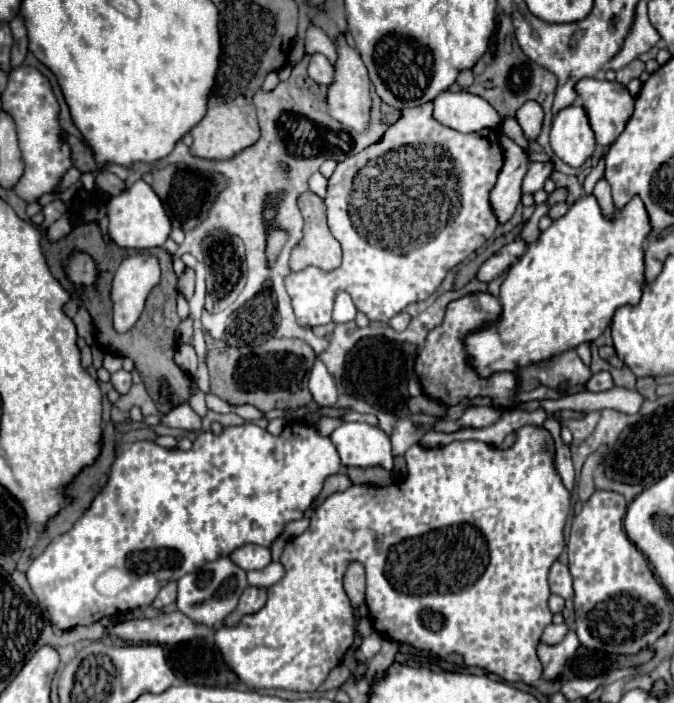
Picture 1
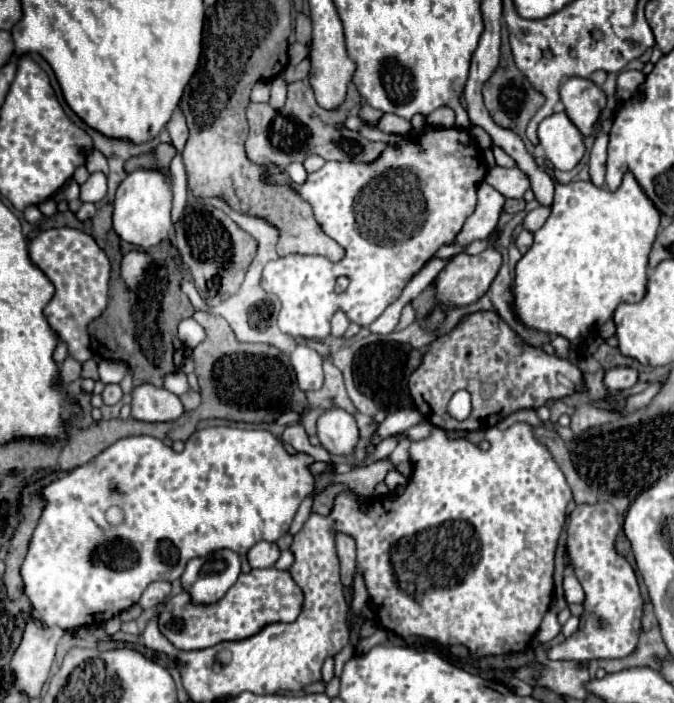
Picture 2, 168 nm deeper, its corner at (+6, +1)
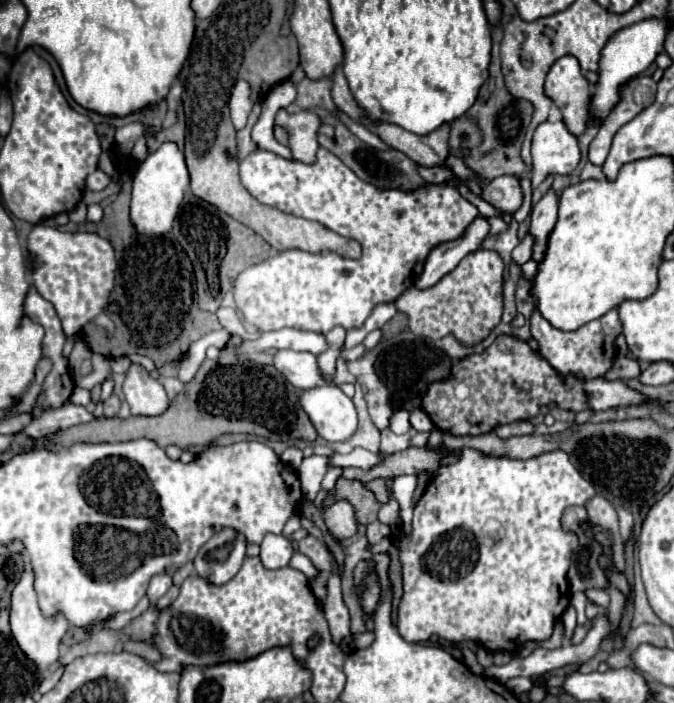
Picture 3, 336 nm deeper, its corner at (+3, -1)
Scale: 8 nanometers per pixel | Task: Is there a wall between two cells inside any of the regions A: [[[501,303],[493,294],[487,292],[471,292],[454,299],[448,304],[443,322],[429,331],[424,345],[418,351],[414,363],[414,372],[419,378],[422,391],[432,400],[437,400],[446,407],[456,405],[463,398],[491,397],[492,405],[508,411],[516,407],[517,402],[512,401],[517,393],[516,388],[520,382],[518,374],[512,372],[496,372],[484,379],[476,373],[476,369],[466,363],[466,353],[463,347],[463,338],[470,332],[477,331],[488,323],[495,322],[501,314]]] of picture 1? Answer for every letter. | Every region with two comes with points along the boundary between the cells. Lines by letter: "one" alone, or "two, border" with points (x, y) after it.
A: one

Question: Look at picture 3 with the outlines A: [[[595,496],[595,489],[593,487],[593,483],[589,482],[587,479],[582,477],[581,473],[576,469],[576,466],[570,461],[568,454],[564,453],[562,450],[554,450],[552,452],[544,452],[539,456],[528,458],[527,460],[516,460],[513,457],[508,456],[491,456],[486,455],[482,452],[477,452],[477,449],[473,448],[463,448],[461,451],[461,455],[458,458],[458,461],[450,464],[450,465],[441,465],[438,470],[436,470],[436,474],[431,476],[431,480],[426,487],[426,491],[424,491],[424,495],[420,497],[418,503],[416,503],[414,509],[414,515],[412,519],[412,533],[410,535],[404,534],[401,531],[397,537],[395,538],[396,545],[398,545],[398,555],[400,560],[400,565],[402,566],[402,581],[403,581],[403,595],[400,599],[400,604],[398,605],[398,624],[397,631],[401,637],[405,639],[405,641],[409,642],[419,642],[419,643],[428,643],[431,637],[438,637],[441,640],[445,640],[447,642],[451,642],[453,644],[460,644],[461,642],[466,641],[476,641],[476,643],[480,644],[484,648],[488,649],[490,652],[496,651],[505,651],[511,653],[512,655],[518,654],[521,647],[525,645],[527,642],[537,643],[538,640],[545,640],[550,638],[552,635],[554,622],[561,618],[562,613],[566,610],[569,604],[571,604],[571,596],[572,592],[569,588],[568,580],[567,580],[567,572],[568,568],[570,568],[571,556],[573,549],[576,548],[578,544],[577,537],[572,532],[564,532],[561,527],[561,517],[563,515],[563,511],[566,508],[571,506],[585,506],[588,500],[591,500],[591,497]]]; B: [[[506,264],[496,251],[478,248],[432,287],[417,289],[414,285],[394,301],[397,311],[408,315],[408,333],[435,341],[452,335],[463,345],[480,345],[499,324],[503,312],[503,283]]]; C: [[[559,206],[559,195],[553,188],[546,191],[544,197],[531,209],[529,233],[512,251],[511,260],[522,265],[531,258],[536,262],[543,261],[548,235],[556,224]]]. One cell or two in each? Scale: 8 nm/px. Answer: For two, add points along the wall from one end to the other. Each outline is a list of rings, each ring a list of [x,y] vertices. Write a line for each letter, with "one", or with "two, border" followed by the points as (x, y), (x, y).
A: one
B: one
C: two, border (529, 233), (535, 240), (532, 246), (531, 257)

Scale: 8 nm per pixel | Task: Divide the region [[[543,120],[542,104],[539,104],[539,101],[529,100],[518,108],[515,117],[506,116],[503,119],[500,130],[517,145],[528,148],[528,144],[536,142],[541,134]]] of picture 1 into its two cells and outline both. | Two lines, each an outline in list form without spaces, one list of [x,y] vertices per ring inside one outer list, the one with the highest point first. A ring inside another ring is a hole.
[[[529,100],[516,111],[515,117],[528,143],[536,142],[541,134],[544,110],[539,101]]]
[[[506,116],[503,119],[500,130],[503,131],[505,137],[511,138],[512,141],[522,148],[528,148],[528,141],[525,139],[523,132],[517,122],[516,118],[512,116]]]

